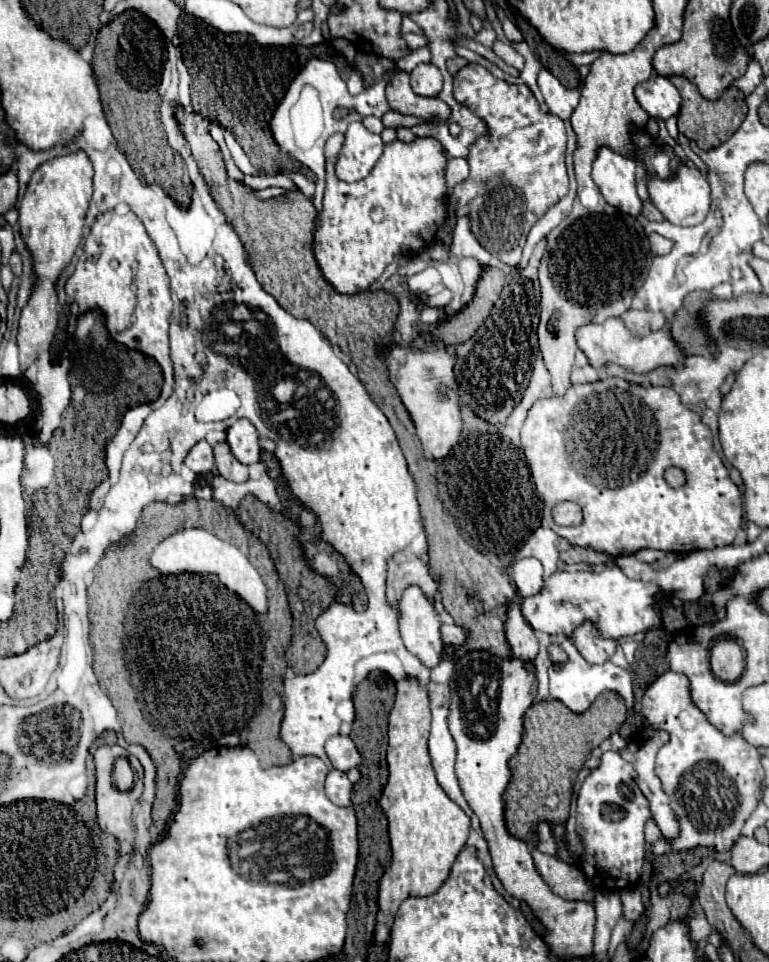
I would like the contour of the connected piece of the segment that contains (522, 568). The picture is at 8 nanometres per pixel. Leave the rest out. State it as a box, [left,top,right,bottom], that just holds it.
[508,557,544,597]

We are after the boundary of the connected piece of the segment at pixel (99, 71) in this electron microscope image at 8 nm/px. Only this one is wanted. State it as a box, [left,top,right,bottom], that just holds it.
[92,11,192,207]

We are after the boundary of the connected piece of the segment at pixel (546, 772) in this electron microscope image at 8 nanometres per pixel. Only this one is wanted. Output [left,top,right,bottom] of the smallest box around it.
[502,693,626,841]

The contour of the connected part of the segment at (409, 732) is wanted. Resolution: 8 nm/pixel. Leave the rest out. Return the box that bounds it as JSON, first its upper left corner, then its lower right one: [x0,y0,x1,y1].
[374,679,470,945]

